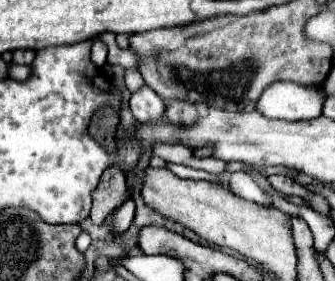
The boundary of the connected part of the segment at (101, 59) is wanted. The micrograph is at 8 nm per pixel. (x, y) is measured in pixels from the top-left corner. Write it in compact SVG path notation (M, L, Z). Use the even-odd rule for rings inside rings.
M95 39L95 41L93 41L91 61L93 61L97 67L103 67L105 61L107 61L107 45L105 45L101 39Z

